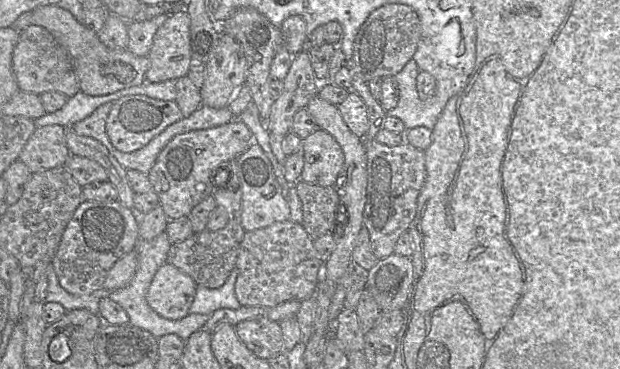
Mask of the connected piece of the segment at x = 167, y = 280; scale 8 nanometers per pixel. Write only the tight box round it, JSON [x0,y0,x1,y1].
[146,263,196,320]

